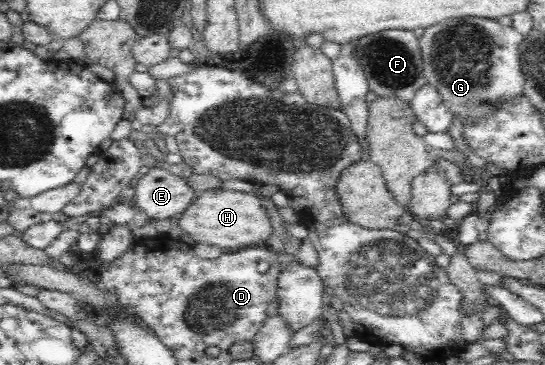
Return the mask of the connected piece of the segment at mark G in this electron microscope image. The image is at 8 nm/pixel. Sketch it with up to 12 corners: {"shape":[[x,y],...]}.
{"shape":[[428,25],[427,84],[464,128],[525,97],[515,27]]}

